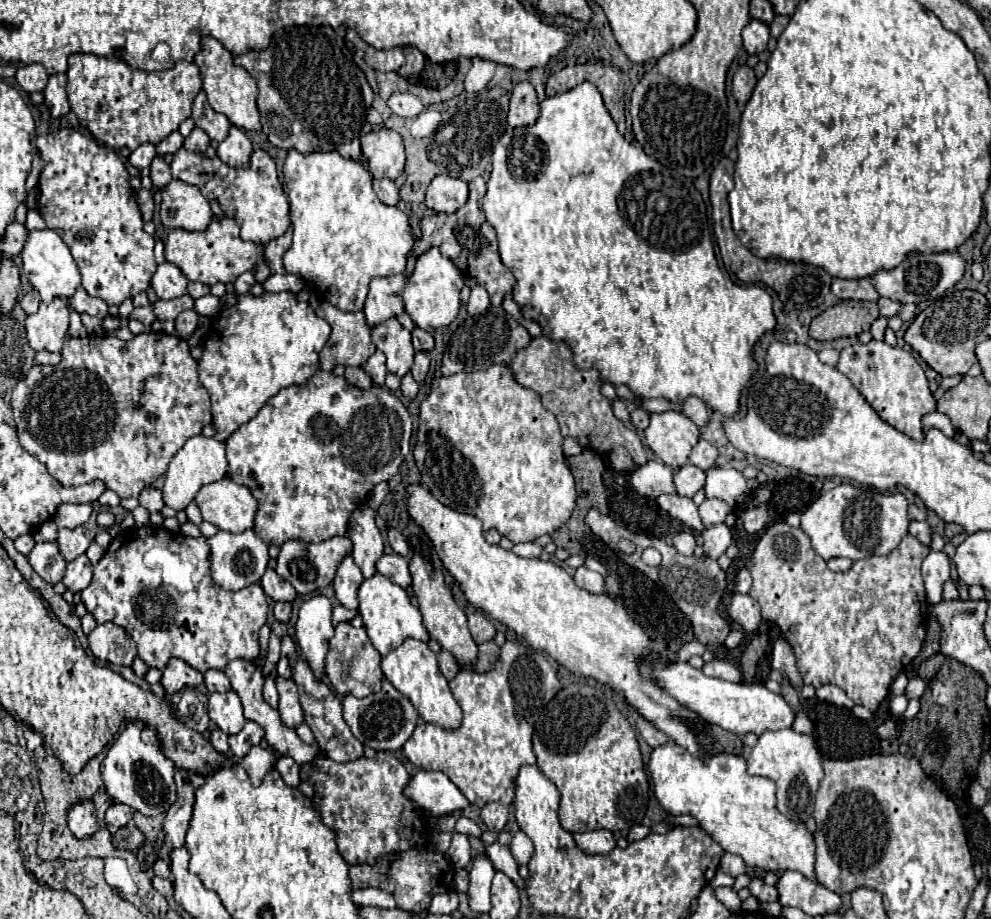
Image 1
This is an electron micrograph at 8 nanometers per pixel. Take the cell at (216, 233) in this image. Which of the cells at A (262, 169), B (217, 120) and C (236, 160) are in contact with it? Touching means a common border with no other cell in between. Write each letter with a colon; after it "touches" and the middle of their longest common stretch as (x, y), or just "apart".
A: touches (239, 229)
B: apart
C: apart

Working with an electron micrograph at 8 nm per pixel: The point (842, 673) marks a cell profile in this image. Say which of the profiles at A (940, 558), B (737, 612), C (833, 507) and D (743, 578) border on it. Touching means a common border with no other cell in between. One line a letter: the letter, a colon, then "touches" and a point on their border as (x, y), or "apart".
A: touches (922, 577)
B: touches (758, 605)
C: touches (811, 544)
D: touches (751, 578)

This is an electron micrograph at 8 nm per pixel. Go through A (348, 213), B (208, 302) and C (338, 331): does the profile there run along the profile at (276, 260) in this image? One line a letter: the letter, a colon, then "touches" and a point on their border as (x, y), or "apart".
A: touches (286, 251)
B: apart
C: apart

